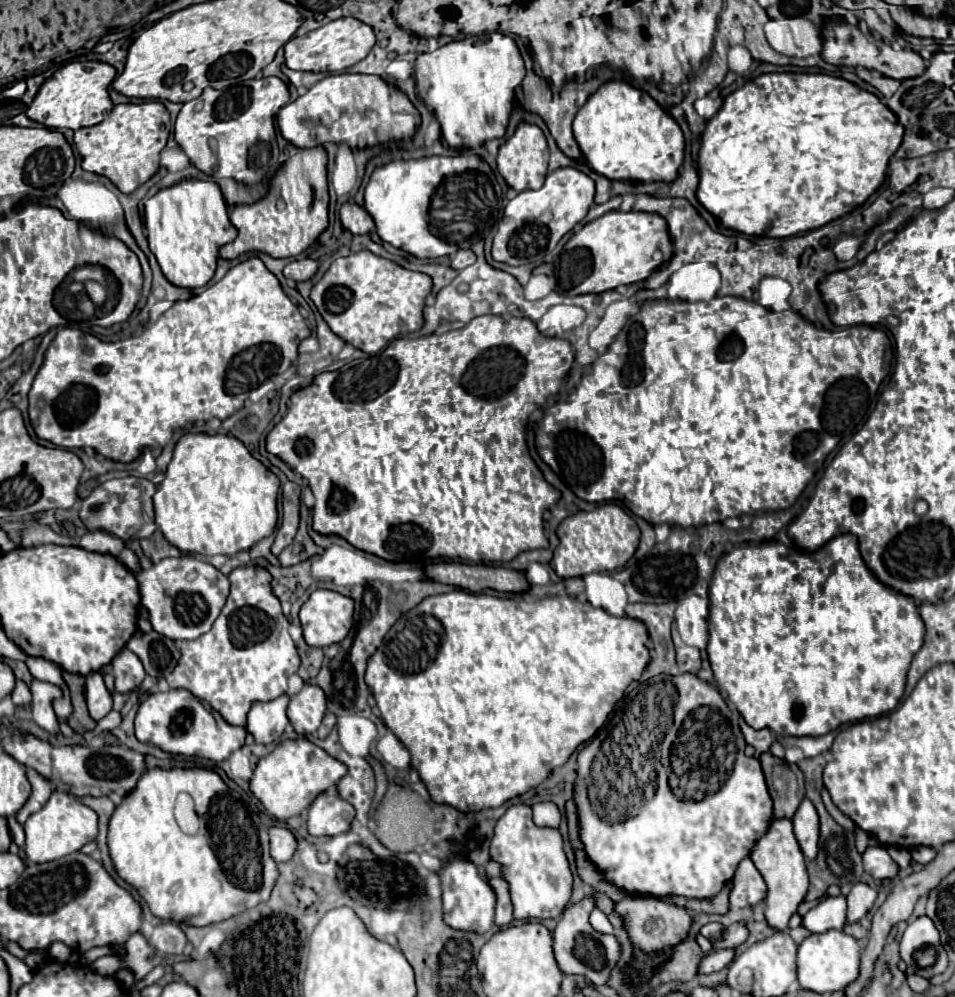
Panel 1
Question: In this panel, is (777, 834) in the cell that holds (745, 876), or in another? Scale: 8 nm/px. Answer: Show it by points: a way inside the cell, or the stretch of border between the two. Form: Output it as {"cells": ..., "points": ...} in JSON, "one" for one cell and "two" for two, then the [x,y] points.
{"cells":"two","points":[[750,856],[754,865],[763,875],[764,881],[766,881],[767,897],[764,903]]}

